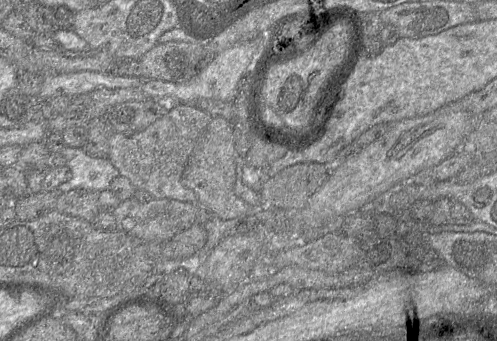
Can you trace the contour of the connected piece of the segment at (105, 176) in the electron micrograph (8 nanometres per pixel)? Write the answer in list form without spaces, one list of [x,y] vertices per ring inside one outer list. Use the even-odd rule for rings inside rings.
[[[65,146],[60,153],[71,170],[71,179],[56,189],[59,193],[75,189],[101,192],[109,189],[111,182],[119,175],[108,157],[92,157],[85,152],[83,147]]]

